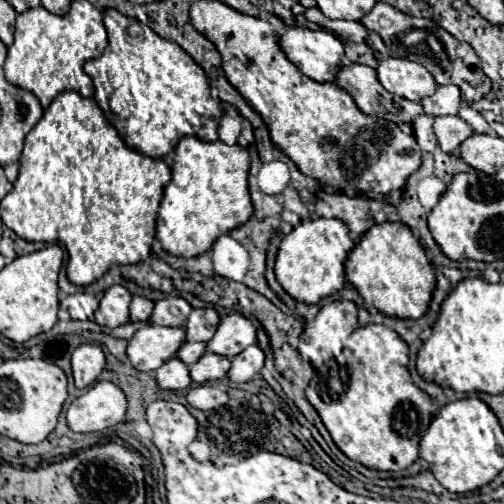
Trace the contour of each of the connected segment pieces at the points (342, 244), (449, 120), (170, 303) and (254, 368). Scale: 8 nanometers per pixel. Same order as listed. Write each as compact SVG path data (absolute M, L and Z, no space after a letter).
M305 219L287 237L283 237L277 253L275 275L281 287L301 303L319 303L337 293L345 285L345 261L355 241L339 219Z
M449 115L449 117L435 117L435 135L439 139L439 147L445 153L455 153L459 145L473 135L473 129L459 119L459 115Z
M167 297L167 299L155 301L149 321L165 327L183 327L189 311L191 311L191 305L183 297Z
M257 345L247 347L239 355L235 355L235 359L231 361L231 369L227 373L229 381L231 383L251 381L263 369L263 359L265 359L265 355Z

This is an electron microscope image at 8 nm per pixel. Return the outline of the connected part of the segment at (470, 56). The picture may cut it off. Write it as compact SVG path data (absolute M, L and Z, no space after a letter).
M379 1L371 13L367 13L361 21L363 25L369 27L371 37L367 45L383 55L391 57L407 57L415 63L421 63L439 85L457 85L461 89L461 99L465 103L475 103L481 97L485 97L491 91L491 81L487 75L481 71L481 61L475 55L473 47L469 43L457 41L451 33L443 31L433 19L423 19L423 17L411 17L405 15L403 11Z

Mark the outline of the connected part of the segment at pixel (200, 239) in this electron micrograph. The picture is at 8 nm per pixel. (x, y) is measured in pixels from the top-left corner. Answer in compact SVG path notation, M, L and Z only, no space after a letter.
M183 137L175 149L171 171L173 177L165 187L157 217L157 241L167 253L185 259L201 255L211 249L219 235L251 219L253 203L247 187L249 153L241 145Z

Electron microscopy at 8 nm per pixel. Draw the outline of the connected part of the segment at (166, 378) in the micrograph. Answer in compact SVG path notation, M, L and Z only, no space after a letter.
M171 357L167 359L157 371L155 371L155 379L157 379L157 385L161 389L167 389L167 391L175 391L175 389L187 389L191 385L191 377L189 377L189 367L177 359L177 357Z

